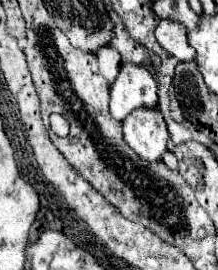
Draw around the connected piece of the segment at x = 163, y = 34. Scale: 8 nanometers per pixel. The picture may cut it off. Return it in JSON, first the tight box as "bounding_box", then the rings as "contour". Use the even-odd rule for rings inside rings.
{"bounding_box":[156,19,196,61],"contour":[[[162,19],[156,27],[156,39],[164,47],[164,51],[178,61],[192,61],[196,57],[194,49],[186,41],[186,29],[178,21]]]}

